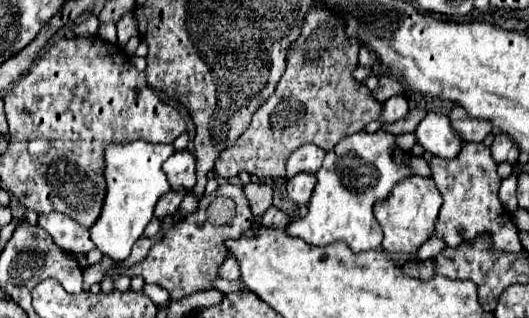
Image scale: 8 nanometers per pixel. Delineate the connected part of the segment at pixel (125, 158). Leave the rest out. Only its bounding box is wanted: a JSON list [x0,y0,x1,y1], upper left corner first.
[90,141,174,261]

